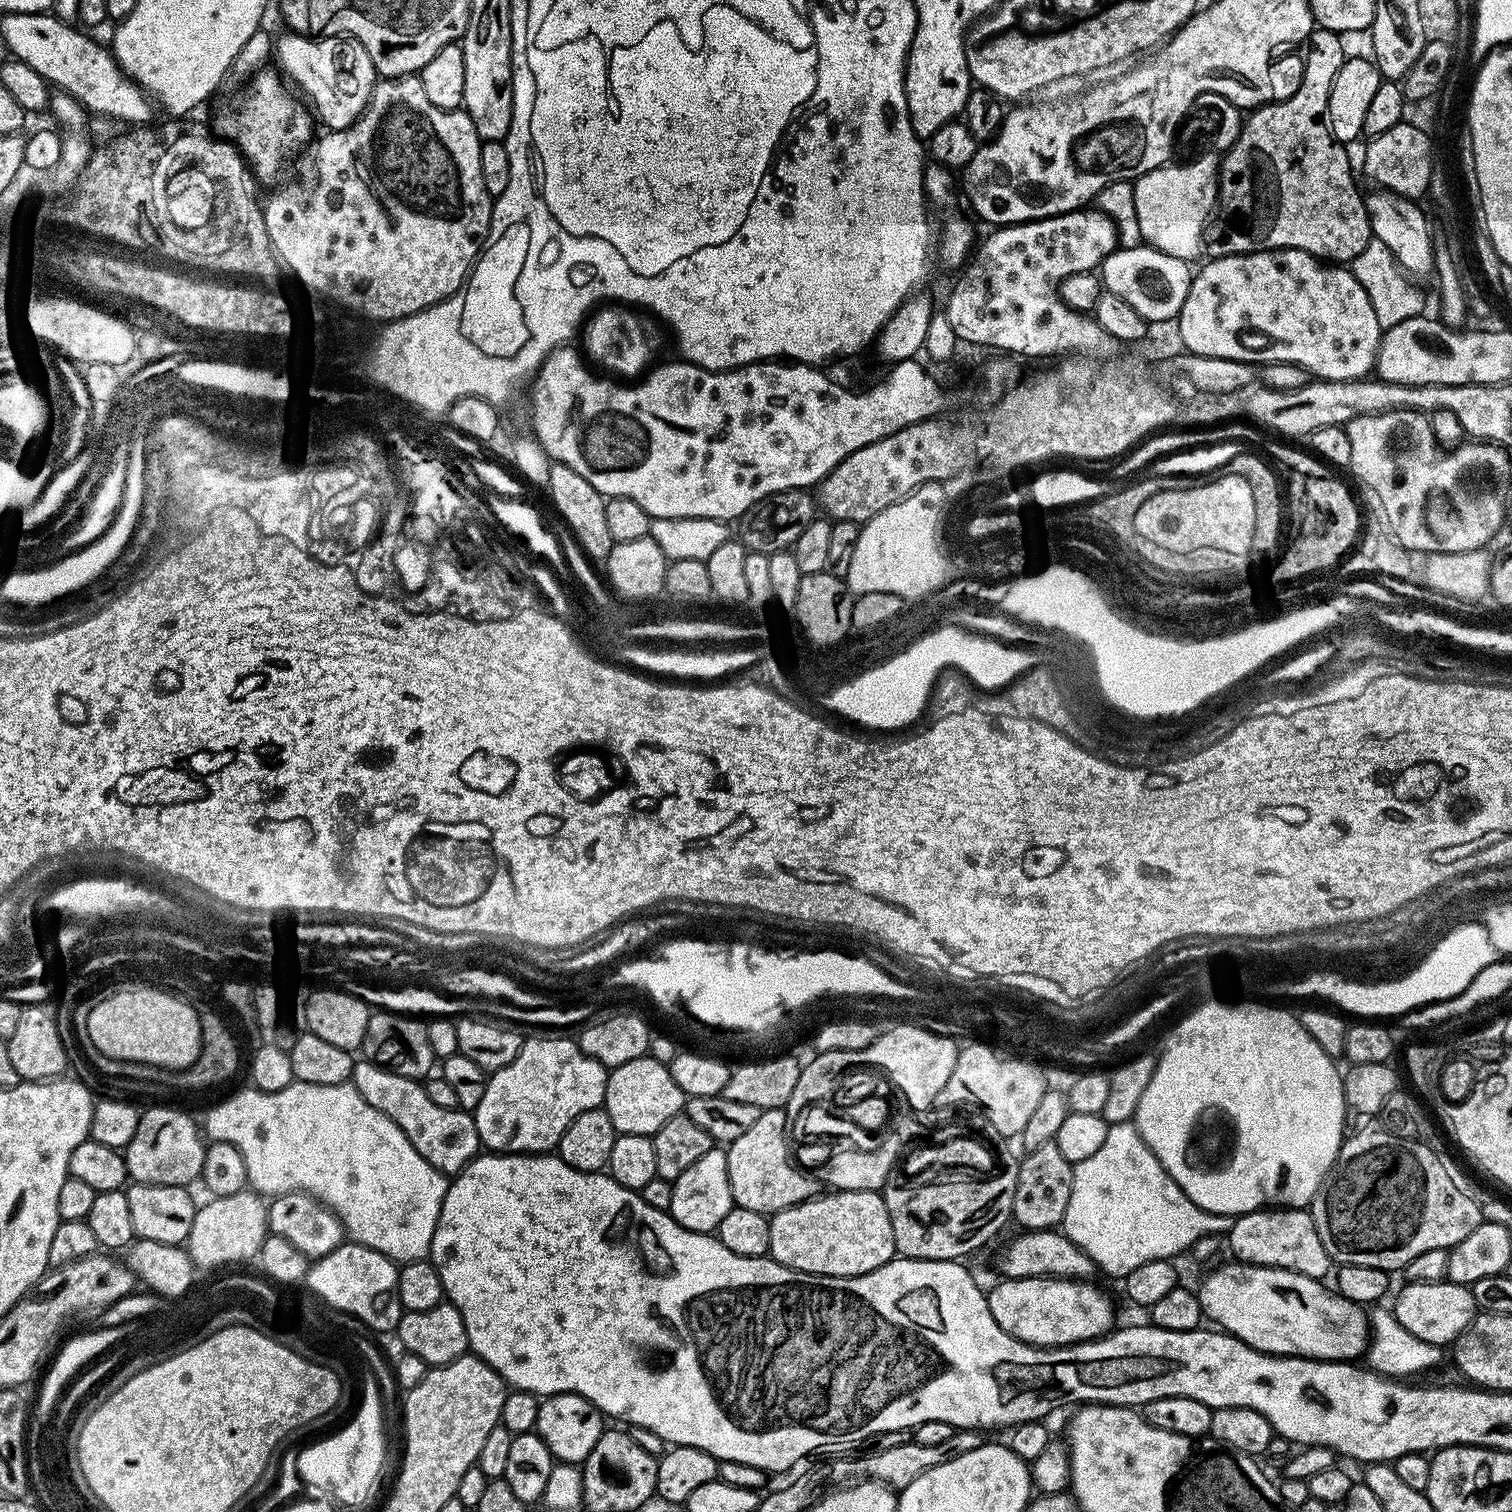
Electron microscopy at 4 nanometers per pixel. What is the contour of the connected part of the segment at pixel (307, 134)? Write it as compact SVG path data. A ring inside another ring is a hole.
M272 66L261 69L239 90L241 90L241 92L238 93L237 96L230 97L224 106L217 110L217 130L215 129L215 131L219 133L223 139L235 144L236 147L239 148L241 156L243 156L245 161L250 165L252 174L256 177L257 181L264 182L264 180L272 180L283 170L284 163L286 163L291 156L298 155L304 147L307 149L309 145L313 143L313 113L306 107L305 101L289 87L285 77Z

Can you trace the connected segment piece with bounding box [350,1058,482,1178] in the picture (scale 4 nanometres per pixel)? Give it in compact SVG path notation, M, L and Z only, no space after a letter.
M357 1059L352 1066L352 1079L350 1081L362 1094L374 1110L386 1114L410 1138L414 1150L430 1162L445 1177L451 1178L460 1172L472 1160L481 1155L482 1145L475 1115L461 1107L447 1108L437 1106L426 1094L424 1084L420 1080L411 1080L402 1074L394 1074L388 1068L379 1068L371 1060Z

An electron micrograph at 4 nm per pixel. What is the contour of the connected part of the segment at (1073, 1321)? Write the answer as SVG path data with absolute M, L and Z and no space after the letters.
M1039 1276L1021 1280L1004 1278L999 1282L1001 1284L993 1292L987 1293L990 1314L994 1314L994 1322L998 1322L998 1326L1002 1326L1006 1334L1018 1338L1023 1344L1032 1344L1036 1348L1061 1348L1081 1344L1087 1340L1096 1340L1099 1336L1107 1336L1117 1323L1111 1302L1098 1289L1091 1288L1091 1283L1083 1280L1055 1280L1052 1276Z

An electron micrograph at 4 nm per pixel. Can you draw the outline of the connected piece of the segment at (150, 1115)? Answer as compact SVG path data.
M144 1108L138 1131L122 1149L129 1181L154 1186L192 1186L203 1177L206 1140L201 1129L176 1108Z

